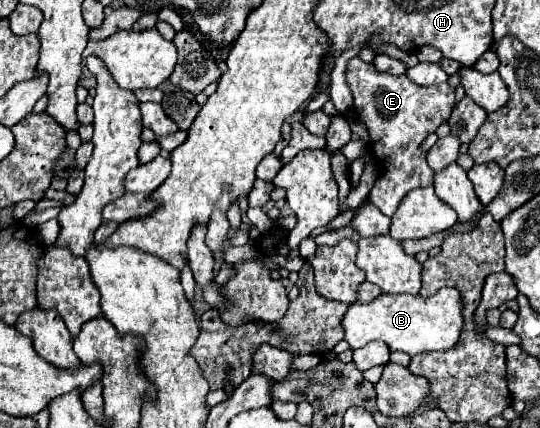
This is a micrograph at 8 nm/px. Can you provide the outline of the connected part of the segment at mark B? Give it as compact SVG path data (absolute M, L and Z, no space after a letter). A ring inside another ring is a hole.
M441 288L433 296L421 298L411 294L381 294L371 302L355 302L347 308L341 326L345 330L345 340L349 346L361 348L373 340L385 342L391 350L401 350L411 356L421 352L449 350L457 342L463 314L461 314L461 296L453 288Z

